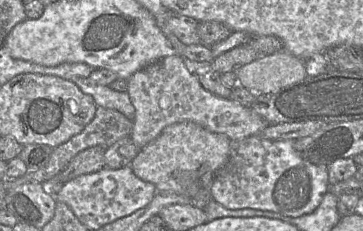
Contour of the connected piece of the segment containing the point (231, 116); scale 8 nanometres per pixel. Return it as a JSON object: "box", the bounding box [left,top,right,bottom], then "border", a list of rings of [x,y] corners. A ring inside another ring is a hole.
{"box":[127,54,269,150],"border":[[[178,54],[166,56],[136,71],[127,79],[127,83],[127,92],[135,108],[131,138],[139,150],[157,138],[165,127],[184,121],[224,134],[231,141],[259,135],[269,126],[252,108],[206,90]]]}

